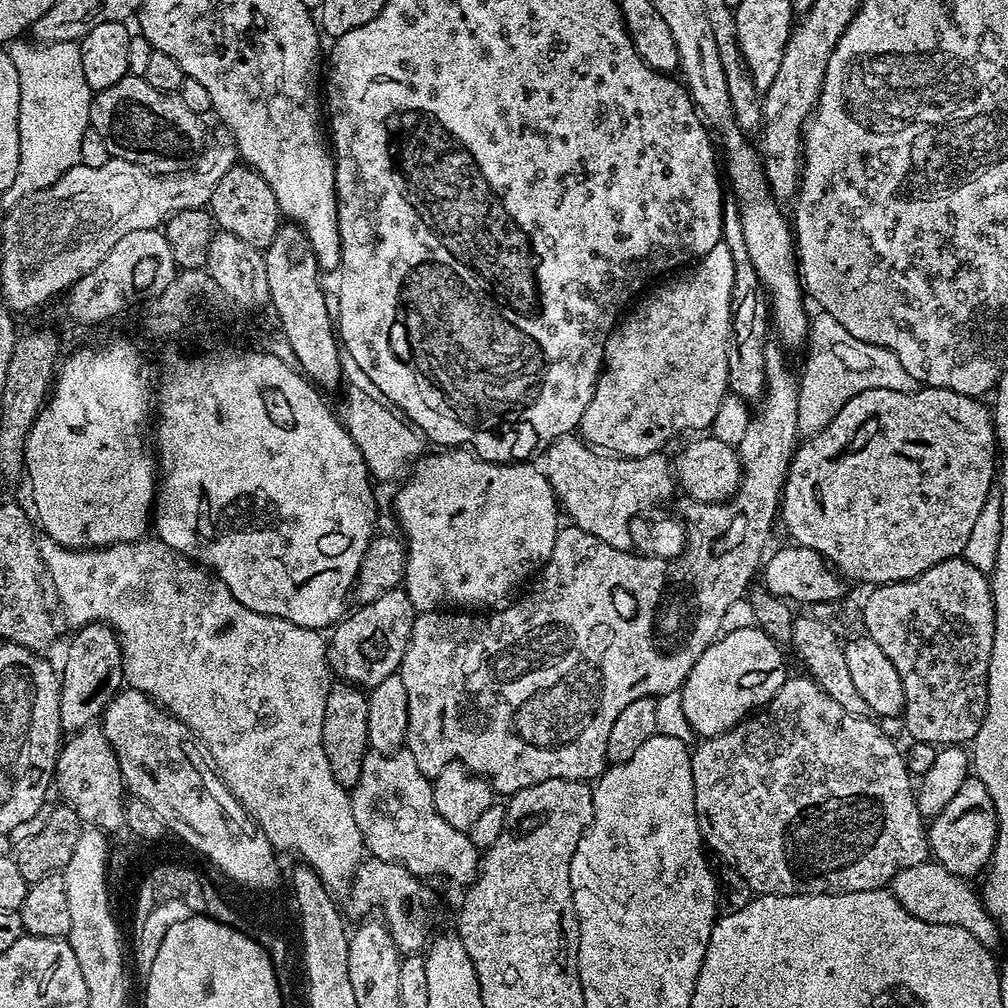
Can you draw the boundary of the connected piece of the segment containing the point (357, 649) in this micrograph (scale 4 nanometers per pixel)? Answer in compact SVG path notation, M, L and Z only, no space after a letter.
M403 587L391 588L389 592L383 592L378 598L374 598L374 602L359 605L355 610L357 612L349 611L331 629L332 637L330 635L327 637L328 667L331 675L339 678L343 683L355 684L361 690L370 690L386 678L397 675L418 613L408 595L404 593Z

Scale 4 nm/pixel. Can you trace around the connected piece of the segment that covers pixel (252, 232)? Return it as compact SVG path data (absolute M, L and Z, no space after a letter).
M237 166L222 174L218 186L214 186L210 211L213 221L223 231L261 250L271 249L268 247L275 242L280 232L282 217L278 198L274 198L274 190L270 190L266 178L262 178L262 174L251 166Z

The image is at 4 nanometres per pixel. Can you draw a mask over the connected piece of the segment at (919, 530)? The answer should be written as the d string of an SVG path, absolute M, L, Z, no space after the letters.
M920 386L920 387L917 387L917 388L916 388L916 389L915 389L915 390L913 390L913 391L911 391L911 392L899 392L899 391L898 391L898 390L890 390L890 389L889 389L889 388L875 388L875 389L874 389L874 390L862 390L862 394L854 394L854 398L850 398L850 399L849 399L849 400L847 400L847 402L845 402L845 404L844 404L844 405L843 405L843 406L842 406L842 410L838 410L838 414L834 414L834 418L833 418L833 419L832 419L832 420L831 420L831 421L830 421L830 423L828 423L828 425L826 425L826 427L825 427L825 428L822 428L822 429L819 429L819 431L817 431L817 432L816 432L816 433L815 433L815 434L812 434L812 435L816 435L816 436L812 436L812 437L810 437L810 438L809 438L809 440L808 440L808 441L806 441L806 442L805 442L805 444L804 444L804 441L803 441L803 443L801 443L801 444L800 444L800 445L799 445L799 447L797 447L797 450L796 450L796 453L794 453L794 454L793 454L793 456L792 456L792 465L791 465L791 466L790 466L790 467L789 467L789 468L788 468L788 477L787 477L787 478L785 478L785 479L784 479L784 491L783 491L783 493L782 493L782 522L783 522L783 520L784 520L784 522L785 522L785 524L786 524L786 525L787 525L787 526L788 526L788 532L789 532L789 534L790 534L790 535L792 535L792 536L793 536L793 538L794 538L794 539L796 539L796 540L793 540L793 541L795 541L795 543L796 543L796 544L797 544L797 545L799 545L799 547L802 547L802 548L812 548L812 549L814 549L814 551L815 551L815 552L816 552L816 553L817 553L817 554L819 554L819 555L820 555L820 556L822 556L822 557L824 557L824 558L825 558L825 559L826 559L826 560L827 560L827 561L828 561L828 563L829 563L829 564L831 564L831 565L832 565L832 567L833 567L833 568L835 568L835 569L836 569L836 571L837 571L837 572L839 572L839 573L840 573L840 575L841 575L841 577L844 577L844 578L847 578L847 579L848 579L848 580L849 580L849 581L851 581L851 580L850 580L850 579L852 579L852 580L861 580L861 582L862 582L862 583L864 583L864 584L868 584L868 585L867 585L867 586L879 586L879 585L882 585L882 584L893 584L893 583L894 583L894 582L902 582L902 581L903 581L903 580L909 580L909 579L910 579L910 578L918 578L918 574L922 574L922 573L923 573L923 572L925 572L925 571L926 571L926 570L930 570L930 566L938 566L938 562L946 562L946 561L947 561L947 560L949 560L949 559L950 559L950 558L954 558L954 557L955 557L955 556L958 556L958 557L963 557L963 555L964 555L964 547L965 547L965 546L966 546L966 542L968 542L968 541L969 541L969 539L970 539L970 534L971 534L971 533L973 533L973 529L974 529L974 524L975 524L975 522L977 522L977 520L978 520L978 516L979 516L979 515L980 515L980 513L982 513L982 508L983 508L983 506L985 506L985 505L986 505L986 502L987 502L987 501L988 501L988 499L989 499L989 497L991 497L991 496L992 496L992 495L993 495L993 492L994 492L994 490L992 490L992 484L993 484L993 488L994 488L994 481L995 481L995 480L996 480L996 479L997 479L997 476L998 476L998 441L997 441L997 438L996 438L996 422L995 422L995 419L994 419L994 416L993 416L993 413L992 413L992 412L991 412L991 411L990 411L990 408L989 408L989 405L988 405L988 408L987 408L987 406L986 406L986 405L984 405L984 404L983 404L983 403L984 403L984 402L985 402L985 401L984 401L984 400L983 400L983 399L980 399L980 398L977 398L977 397L974 397L974 396L967 396L967 395L966 395L966 394L958 394L958 393L957 393L957 392L955 392L955 391L954 391L954 390L946 390L946 389L945 389L945 388L929 388L929 387L927 387L927 386Z

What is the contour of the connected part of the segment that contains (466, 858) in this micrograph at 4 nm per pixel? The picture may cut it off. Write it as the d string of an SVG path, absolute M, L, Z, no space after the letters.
M404 814L403 867L416 876L444 876L467 886L479 875L480 849L474 846L467 832L454 829L440 814Z

